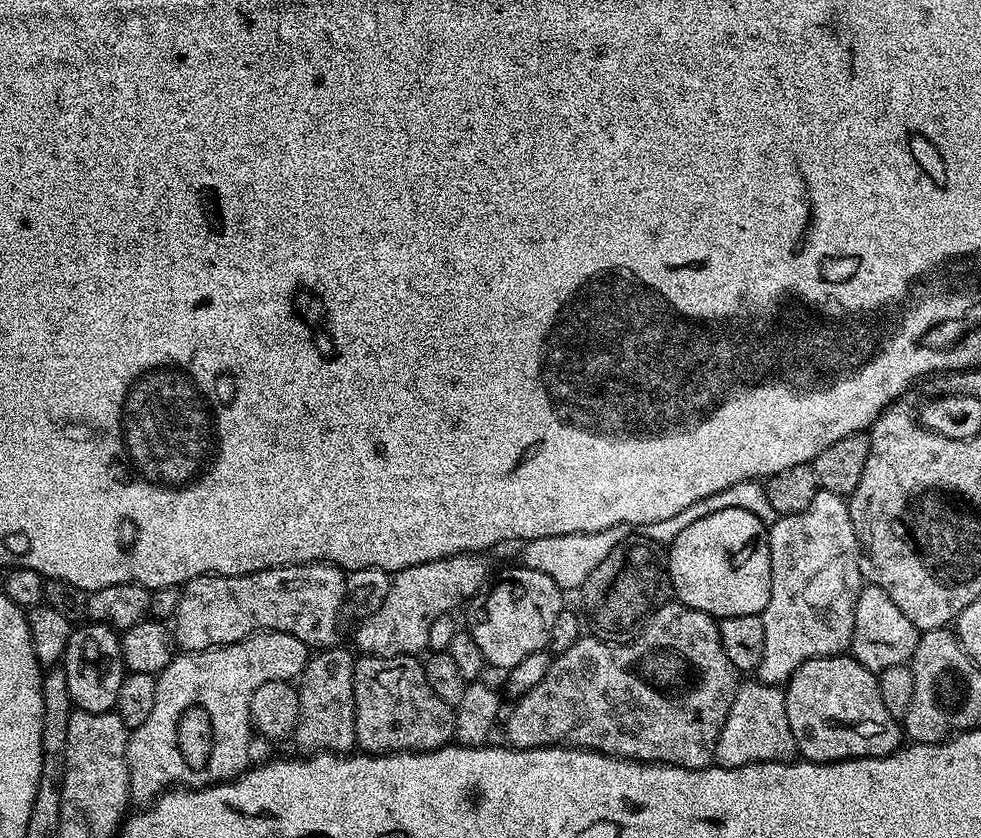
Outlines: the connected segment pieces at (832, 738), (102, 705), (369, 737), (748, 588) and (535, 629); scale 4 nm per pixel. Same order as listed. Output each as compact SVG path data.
M851 654L807 660L788 679L783 693L786 718L790 718L796 751L803 759L831 764L834 760L888 756L901 747L902 724L882 702L877 673L862 666Z
M95 622L85 623L85 628L77 627L68 639L68 645L64 651L62 667L66 674L66 686L73 705L82 712L112 712L116 706L118 690L122 686L126 669L124 659L120 657L120 636L117 629L107 628L104 624Z
M361 655L352 665L352 706L356 744L368 754L432 752L453 739L445 701L432 693L424 669L411 656Z
M726 509L709 514L687 526L666 552L668 576L672 579L672 592L679 603L694 610L702 610L707 616L723 618L750 614L760 616L766 602L770 602L772 563L768 545L768 529L759 517L744 509Z
M523 566L515 567L506 569L496 581L493 579L487 585L486 591L477 592L467 605L467 608L469 607L468 625L466 625L468 635L474 638L485 661L491 667L493 664L494 667L503 668L503 670L518 666L528 655L541 651L547 645L550 626L562 610L562 604L560 604L562 589L556 585L554 578L546 578L546 574L538 570L530 570Z

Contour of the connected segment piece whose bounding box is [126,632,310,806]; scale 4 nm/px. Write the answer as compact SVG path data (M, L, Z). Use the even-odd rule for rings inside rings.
M257 632L255 636L248 636L246 639L233 644L226 644L223 648L207 648L205 652L173 655L172 659L168 661L168 665L156 676L156 693L146 722L142 722L138 727L131 729L128 738L126 761L128 763L128 791L131 799L133 801L137 800L137 805L144 806L155 800L161 792L171 789L173 786L183 786L185 789L206 788L210 784L222 784L226 780L235 780L250 764L247 756L247 744L250 739L248 707L250 706L252 692L258 690L258 686L262 686L262 682L274 682L275 680L295 681L303 672L309 659L310 649L308 645L285 632Z

